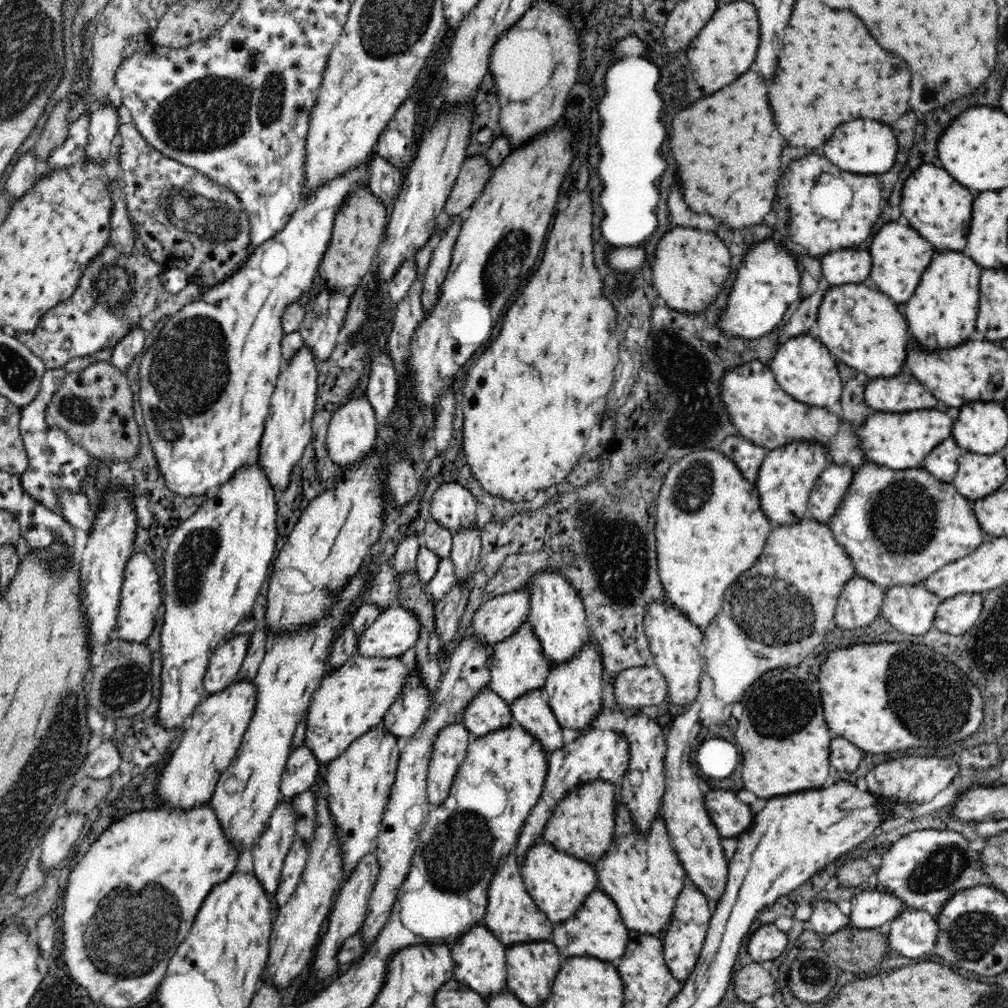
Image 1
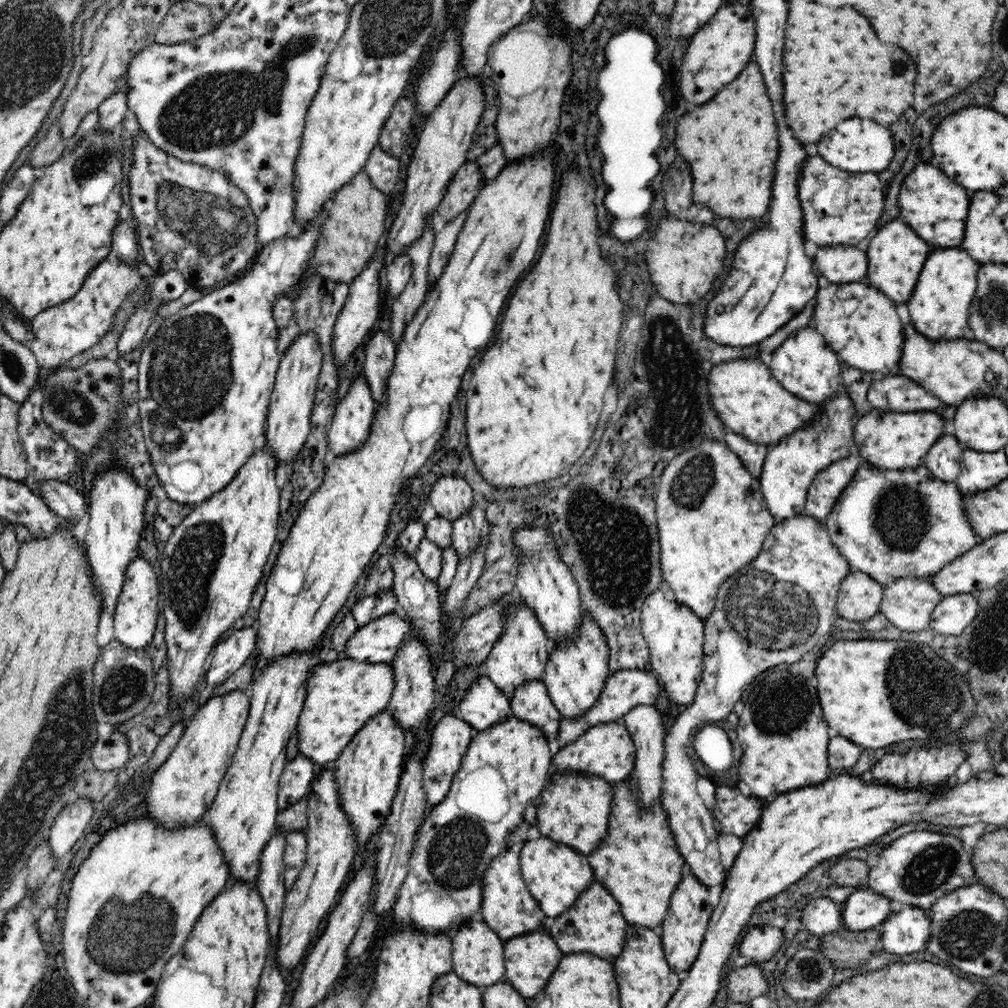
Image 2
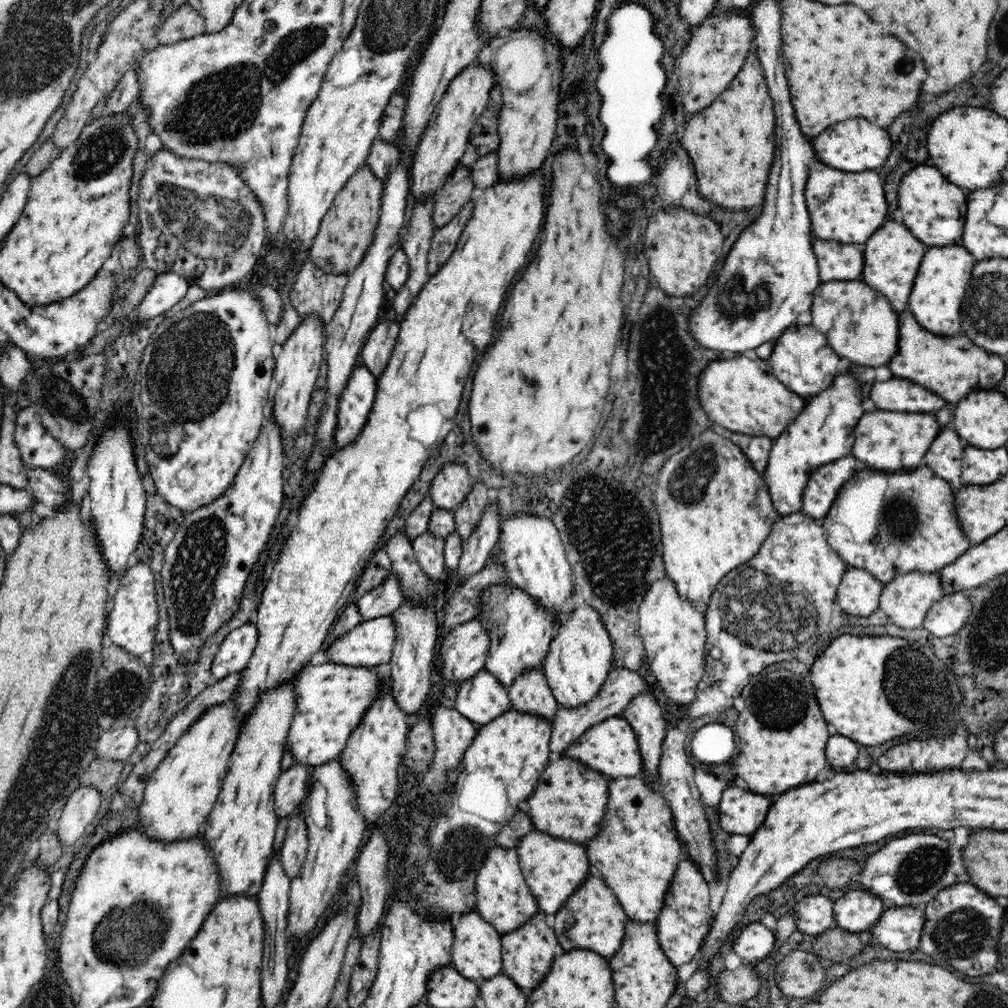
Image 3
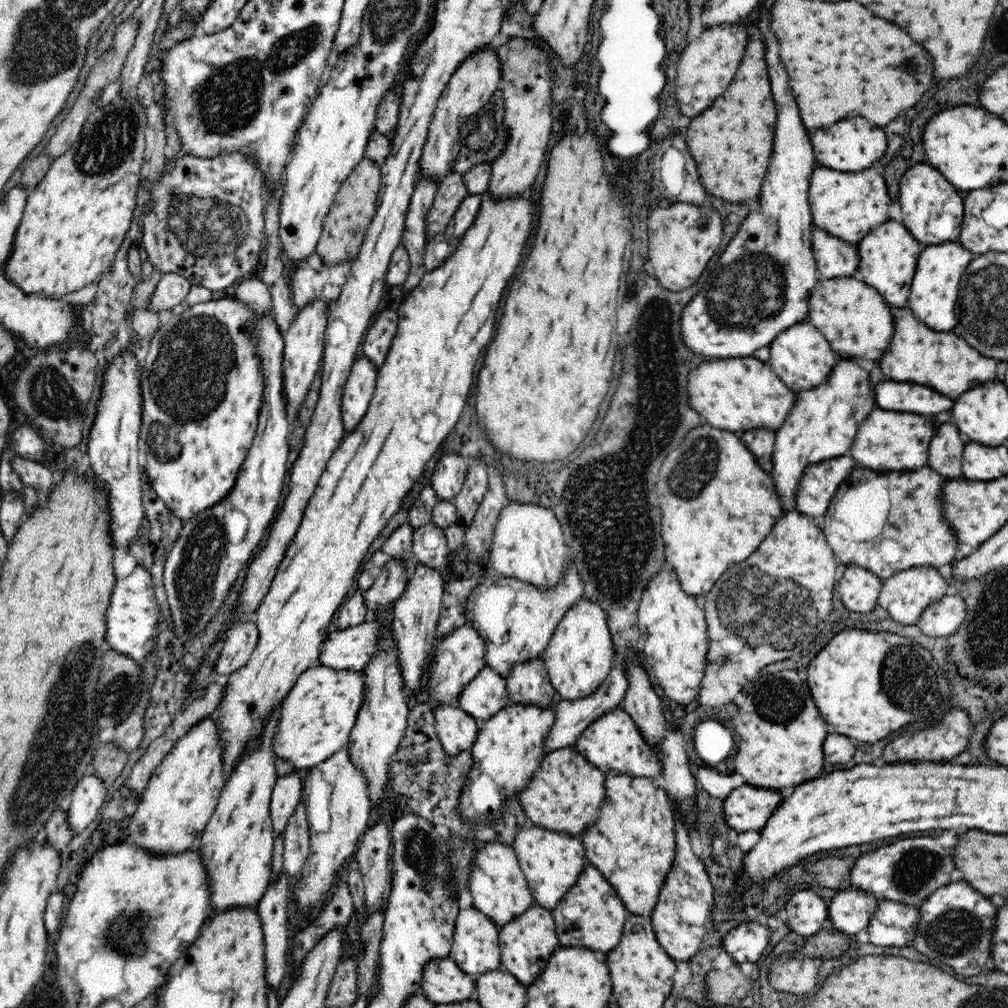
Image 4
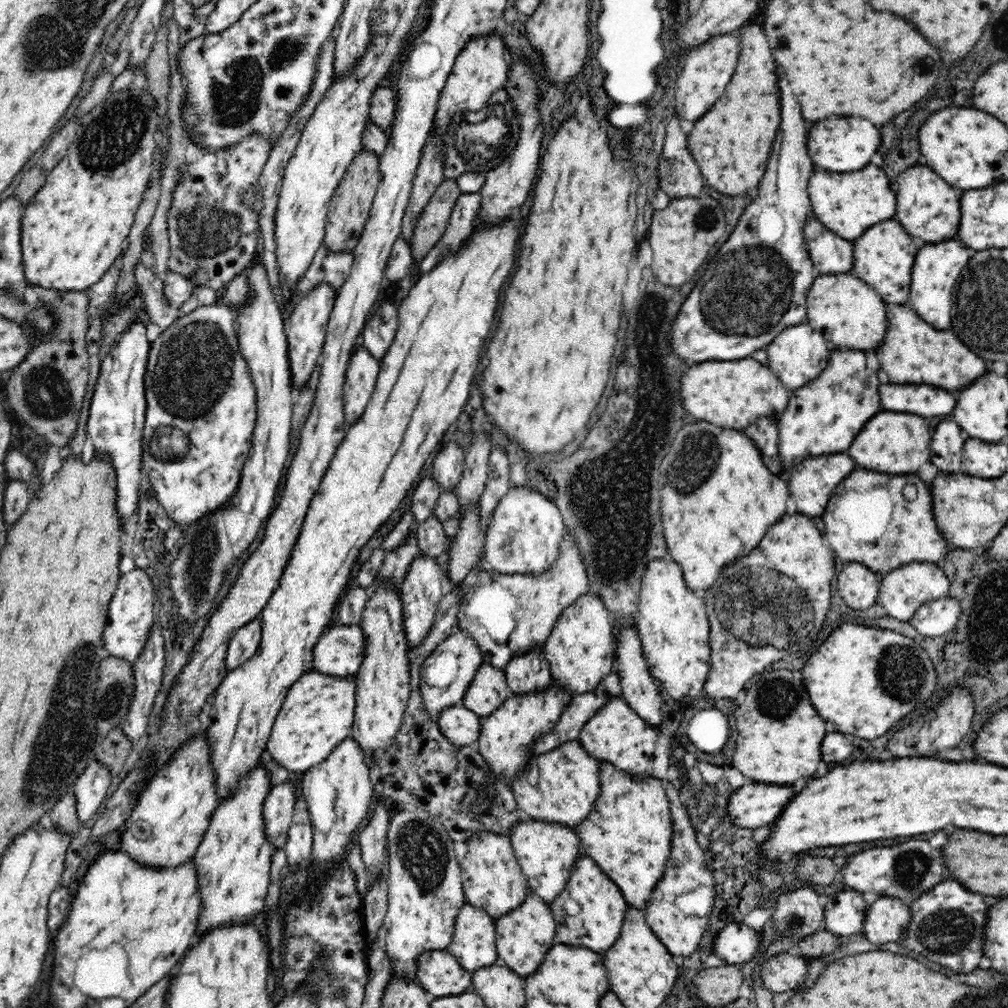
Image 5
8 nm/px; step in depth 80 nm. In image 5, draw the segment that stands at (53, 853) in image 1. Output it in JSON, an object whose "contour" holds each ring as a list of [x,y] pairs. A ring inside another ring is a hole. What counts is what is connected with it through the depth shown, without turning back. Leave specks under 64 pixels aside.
{"contour":[[[92,757],[84,772],[76,779],[73,793],[76,799],[77,817],[80,825],[88,822],[98,808],[102,806],[108,786],[110,786],[111,774],[102,766],[95,757]]]}

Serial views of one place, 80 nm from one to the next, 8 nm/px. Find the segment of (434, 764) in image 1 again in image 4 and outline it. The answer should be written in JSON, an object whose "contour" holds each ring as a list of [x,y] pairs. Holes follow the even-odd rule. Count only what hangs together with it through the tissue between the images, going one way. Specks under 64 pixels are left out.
{"contour":[[[438,705],[433,710],[435,729],[448,756],[458,756],[469,750],[478,736],[478,720],[458,705]]]}

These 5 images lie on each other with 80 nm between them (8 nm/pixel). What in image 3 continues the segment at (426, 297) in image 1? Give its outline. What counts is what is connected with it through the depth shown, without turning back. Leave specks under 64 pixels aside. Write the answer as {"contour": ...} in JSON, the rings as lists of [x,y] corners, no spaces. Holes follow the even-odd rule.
{"contour":[[[474,200],[468,202],[446,226],[440,227],[432,236],[428,252],[428,274],[434,276],[448,262],[450,255],[456,250],[460,235],[470,220],[474,210]]]}

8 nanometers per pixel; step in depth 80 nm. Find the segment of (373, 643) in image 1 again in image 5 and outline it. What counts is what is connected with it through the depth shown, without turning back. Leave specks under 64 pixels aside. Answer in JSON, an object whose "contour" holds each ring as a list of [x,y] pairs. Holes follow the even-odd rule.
{"contour":[[[334,624],[318,638],[312,654],[312,668],[329,676],[354,675],[366,654],[366,635],[360,625]]]}

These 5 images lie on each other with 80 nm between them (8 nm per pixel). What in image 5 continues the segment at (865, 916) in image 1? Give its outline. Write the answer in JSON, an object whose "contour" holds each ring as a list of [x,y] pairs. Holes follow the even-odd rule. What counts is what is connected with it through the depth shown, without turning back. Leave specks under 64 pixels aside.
{"contour":[[[850,888],[835,891],[823,900],[824,928],[849,938],[862,933],[864,912],[868,908],[870,898]]]}

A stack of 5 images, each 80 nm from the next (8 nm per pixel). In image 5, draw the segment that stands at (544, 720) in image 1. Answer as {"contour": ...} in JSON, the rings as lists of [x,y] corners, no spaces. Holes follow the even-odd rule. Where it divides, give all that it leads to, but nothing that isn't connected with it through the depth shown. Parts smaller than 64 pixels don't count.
{"contour":[[[544,645],[536,646],[528,654],[520,654],[506,664],[504,672],[513,695],[538,693],[550,686],[550,665],[545,662],[543,650]]]}

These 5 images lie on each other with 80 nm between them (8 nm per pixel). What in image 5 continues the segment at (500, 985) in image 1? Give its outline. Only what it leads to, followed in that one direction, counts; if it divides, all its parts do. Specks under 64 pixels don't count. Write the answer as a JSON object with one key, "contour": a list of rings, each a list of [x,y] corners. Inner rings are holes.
{"contour":[[[466,902],[458,913],[452,942],[446,950],[470,973],[499,962],[494,919]]]}

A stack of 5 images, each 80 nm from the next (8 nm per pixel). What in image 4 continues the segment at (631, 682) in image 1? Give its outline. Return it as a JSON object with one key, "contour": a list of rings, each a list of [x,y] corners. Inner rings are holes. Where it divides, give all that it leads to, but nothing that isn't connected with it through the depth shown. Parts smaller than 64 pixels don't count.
{"contour":[[[612,668],[608,676],[602,681],[602,684],[598,686],[590,697],[574,701],[557,699],[555,703],[555,723],[551,726],[551,731],[546,736],[544,751],[551,753],[554,750],[566,748],[566,746],[573,746],[576,740],[578,740],[578,736],[592,722],[596,722],[600,716],[604,716],[606,712],[614,710],[616,706],[622,706],[628,690],[628,677],[626,677],[626,673],[624,672],[625,670]]]}

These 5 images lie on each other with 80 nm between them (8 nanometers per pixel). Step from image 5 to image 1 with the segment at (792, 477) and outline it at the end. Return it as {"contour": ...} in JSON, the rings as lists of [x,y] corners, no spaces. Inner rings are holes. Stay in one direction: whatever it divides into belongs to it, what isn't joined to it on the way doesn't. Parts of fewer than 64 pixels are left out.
{"contour":[[[830,463],[817,478],[816,484],[808,498],[808,514],[814,520],[830,522],[834,512],[838,510],[844,494],[853,481],[855,471],[847,464]]]}

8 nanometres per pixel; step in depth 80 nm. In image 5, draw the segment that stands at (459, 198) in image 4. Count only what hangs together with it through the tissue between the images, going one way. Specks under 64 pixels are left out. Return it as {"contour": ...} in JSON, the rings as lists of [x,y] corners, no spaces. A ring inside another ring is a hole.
{"contour":[[[444,178],[427,206],[416,220],[414,238],[410,244],[412,260],[420,262],[425,254],[440,240],[449,225],[450,214],[463,194],[456,179]]]}

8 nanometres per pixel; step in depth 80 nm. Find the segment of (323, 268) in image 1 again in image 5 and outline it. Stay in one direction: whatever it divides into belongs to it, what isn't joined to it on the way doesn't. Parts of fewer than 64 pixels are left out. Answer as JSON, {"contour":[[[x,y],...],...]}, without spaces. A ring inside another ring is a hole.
{"contour":[[[362,148],[354,156],[354,160],[350,162],[350,166],[348,166],[346,174],[339,182],[334,197],[330,202],[325,226],[325,237],[323,238],[323,245],[328,250],[337,250],[337,252],[353,252],[355,250],[373,206],[378,182],[380,182],[379,156],[375,152],[363,150]]]}

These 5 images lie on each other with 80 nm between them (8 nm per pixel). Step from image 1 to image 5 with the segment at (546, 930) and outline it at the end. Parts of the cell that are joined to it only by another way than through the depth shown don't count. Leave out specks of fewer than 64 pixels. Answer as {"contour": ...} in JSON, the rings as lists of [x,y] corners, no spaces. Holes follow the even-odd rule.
{"contour":[[[485,831],[468,838],[466,844],[467,853],[460,865],[466,902],[485,910],[493,919],[516,910],[526,900],[529,888],[509,837]]]}

